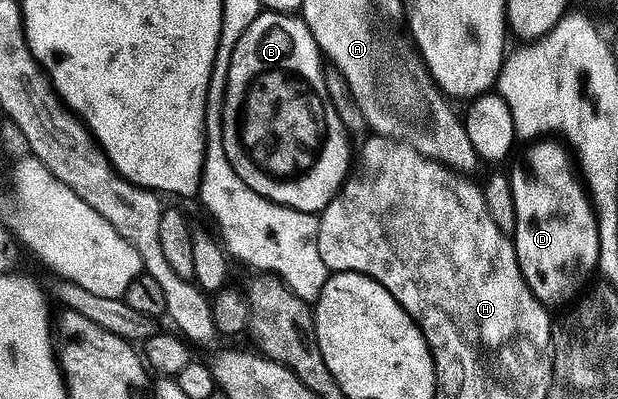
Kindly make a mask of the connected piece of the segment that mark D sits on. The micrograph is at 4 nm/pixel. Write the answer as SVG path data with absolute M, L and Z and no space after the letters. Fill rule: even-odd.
M536 141L531 147L532 152L521 163L513 162L510 170L514 209L518 209L514 236L518 265L526 285L541 303L571 304L585 290L584 282L597 274L600 222L596 220L596 210L592 208L583 182L574 174L574 163L565 144Z

